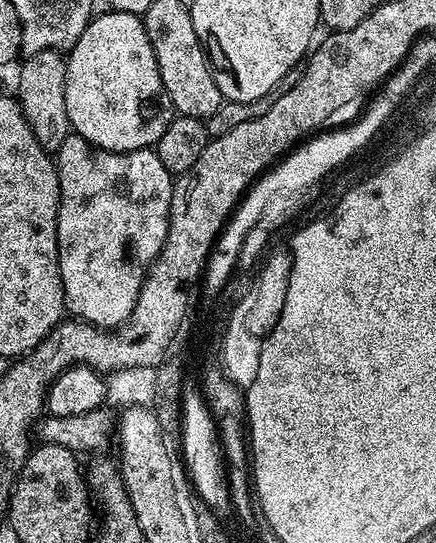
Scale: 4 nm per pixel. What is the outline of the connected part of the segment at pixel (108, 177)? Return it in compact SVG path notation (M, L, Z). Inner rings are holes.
M77 134L64 138L56 153L56 167L60 186L58 265L66 312L96 328L113 330L136 306L146 273L164 246L175 177L160 162L157 151L141 148L135 152L105 152Z

